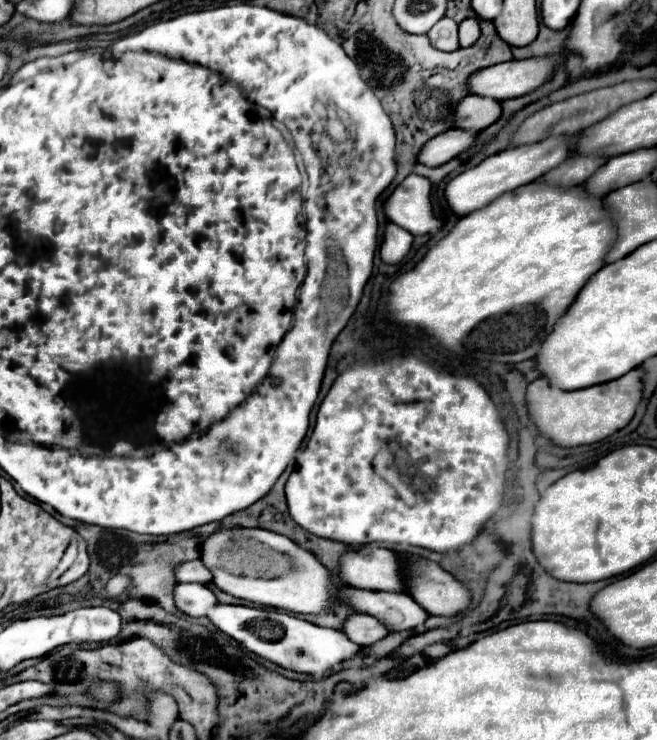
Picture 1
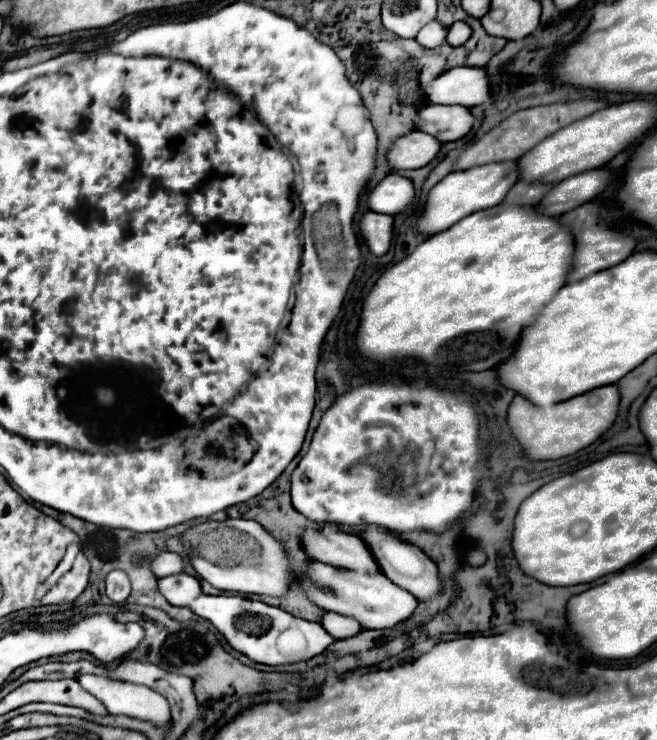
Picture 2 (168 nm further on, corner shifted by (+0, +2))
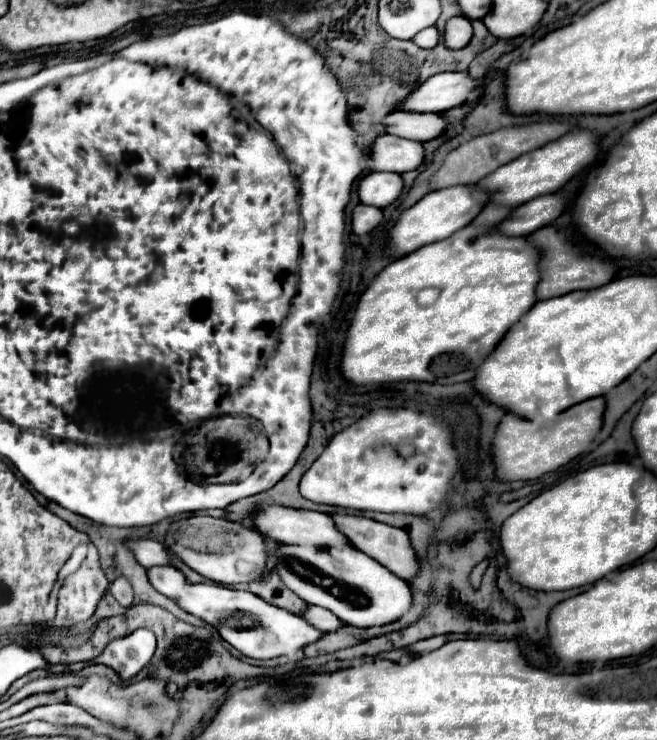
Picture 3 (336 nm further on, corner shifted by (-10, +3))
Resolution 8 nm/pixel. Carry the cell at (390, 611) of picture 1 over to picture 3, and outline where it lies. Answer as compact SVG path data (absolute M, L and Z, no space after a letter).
M279 545L275 557L275 569L285 587L289 587L305 603L329 609L347 625L387 625L411 607L411 589L407 581L399 579L387 567L355 547L327 547L327 551L323 551L323 547Z

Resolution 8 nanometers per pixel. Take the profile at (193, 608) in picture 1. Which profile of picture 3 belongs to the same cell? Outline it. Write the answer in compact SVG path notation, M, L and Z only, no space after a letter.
M167 565L167 567L149 567L147 577L159 593L163 593L171 599L179 597L181 591L187 587L187 579L183 577L183 573L177 571L175 567L171 567L171 565Z

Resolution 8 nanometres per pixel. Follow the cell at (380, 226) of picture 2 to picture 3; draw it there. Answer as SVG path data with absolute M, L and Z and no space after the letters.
M359 203L351 213L351 227L353 227L353 233L357 235L367 235L379 225L379 221L381 221L381 211L371 205Z

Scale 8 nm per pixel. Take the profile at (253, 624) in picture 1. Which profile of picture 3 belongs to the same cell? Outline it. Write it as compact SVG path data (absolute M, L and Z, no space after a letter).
M219 583L187 585L185 593L179 599L175 599L175 603L183 611L213 625L229 645L233 645L237 651L241 651L243 655L253 657L253 659L273 659L279 655L293 653L313 641L317 641L323 635L299 615L279 609L275 605L269 605L261 597L257 597L249 591L235 591L235 589L223 587Z

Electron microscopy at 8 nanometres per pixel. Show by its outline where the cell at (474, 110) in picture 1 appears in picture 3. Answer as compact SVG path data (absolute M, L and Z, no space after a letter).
M393 111L387 115L387 133L403 139L429 141L447 131L447 121L437 113Z

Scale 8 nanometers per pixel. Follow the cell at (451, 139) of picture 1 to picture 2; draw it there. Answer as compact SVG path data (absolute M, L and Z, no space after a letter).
M409 132L407 136L395 140L393 150L389 152L389 164L393 170L405 168L423 168L437 158L443 142L425 132Z

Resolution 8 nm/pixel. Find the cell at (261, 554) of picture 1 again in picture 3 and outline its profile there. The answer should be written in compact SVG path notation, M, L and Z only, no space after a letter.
M201 515L173 521L165 535L165 547L173 555L177 555L187 567L221 585L249 583L259 579L267 561L263 535L259 531L243 527L239 523L231 523L227 519L213 519Z

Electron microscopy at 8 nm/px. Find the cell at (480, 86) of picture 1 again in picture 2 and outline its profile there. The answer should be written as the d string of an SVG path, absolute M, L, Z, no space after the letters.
M459 66L437 76L425 90L431 104L477 106L491 98L491 80L485 68Z

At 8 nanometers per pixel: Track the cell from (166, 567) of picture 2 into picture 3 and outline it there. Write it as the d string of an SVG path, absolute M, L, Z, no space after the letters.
M137 539L137 541L127 541L127 547L131 547L131 553L143 567L169 565L167 549L163 543L157 543L153 539Z

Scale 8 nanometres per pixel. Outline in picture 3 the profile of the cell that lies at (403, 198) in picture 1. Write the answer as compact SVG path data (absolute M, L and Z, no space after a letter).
M369 173L357 185L361 203L373 207L387 207L393 203L403 189L403 181L397 173Z

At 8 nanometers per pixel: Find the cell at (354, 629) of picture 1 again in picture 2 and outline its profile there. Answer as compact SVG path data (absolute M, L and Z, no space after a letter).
M327 612L321 620L321 626L337 640L343 638L351 638L355 634L359 634L363 630L363 626L351 618L351 616L343 616L343 614L335 614L335 612Z

